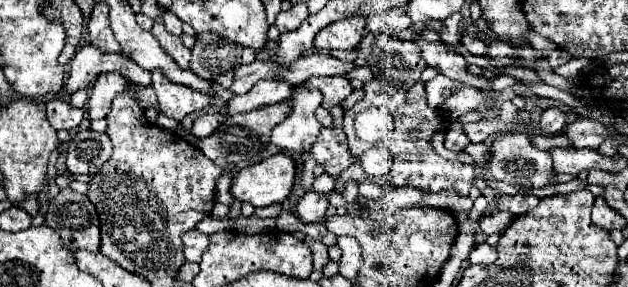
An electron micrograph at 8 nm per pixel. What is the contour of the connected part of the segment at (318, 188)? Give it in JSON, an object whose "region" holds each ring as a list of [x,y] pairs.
{"region":[[[320,175],[320,177],[316,177],[316,181],[314,181],[314,189],[312,191],[316,191],[316,193],[322,193],[322,195],[328,195],[332,189],[334,189],[334,177],[330,177],[330,175]]]}

